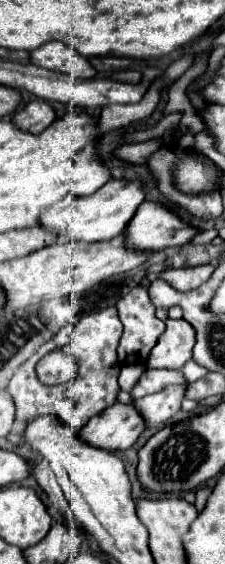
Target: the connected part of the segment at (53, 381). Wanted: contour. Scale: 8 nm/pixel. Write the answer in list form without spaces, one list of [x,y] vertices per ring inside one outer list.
[[[56,348],[36,364],[36,374],[42,384],[48,386],[56,386],[62,382],[66,384],[78,374],[78,364],[72,354],[60,352],[60,348]]]

